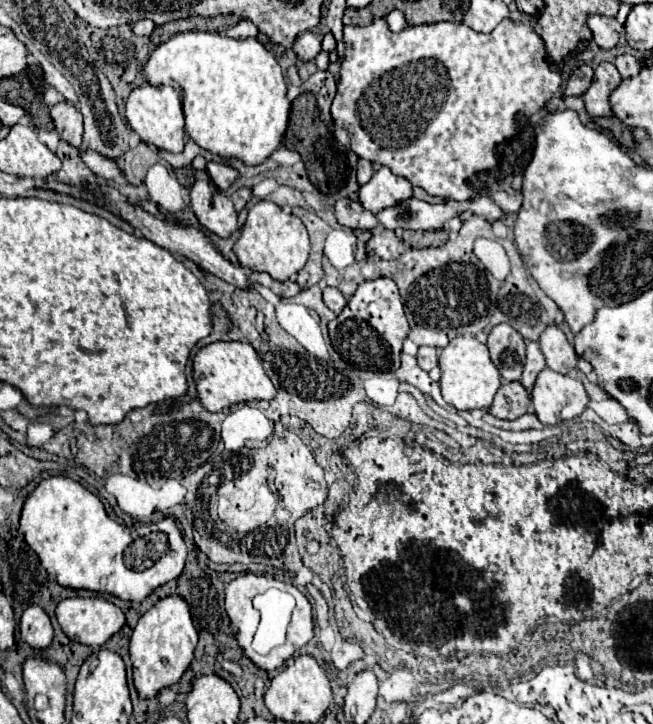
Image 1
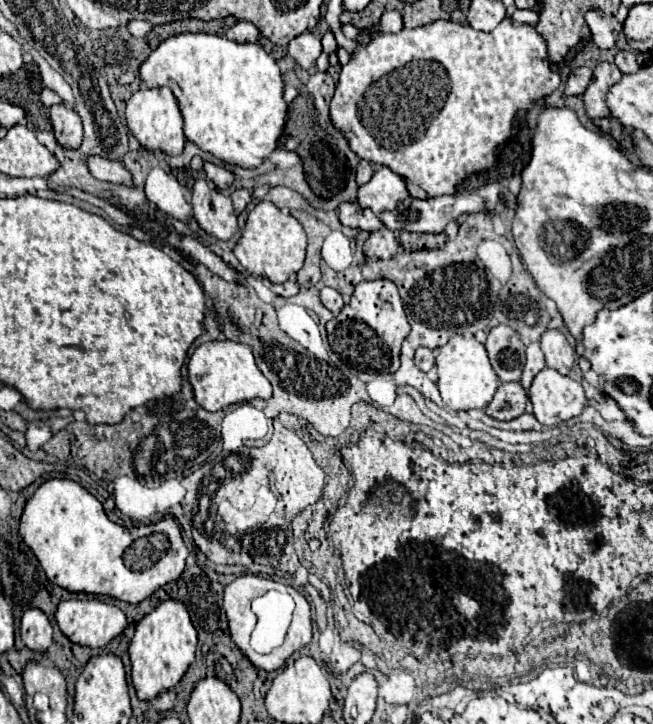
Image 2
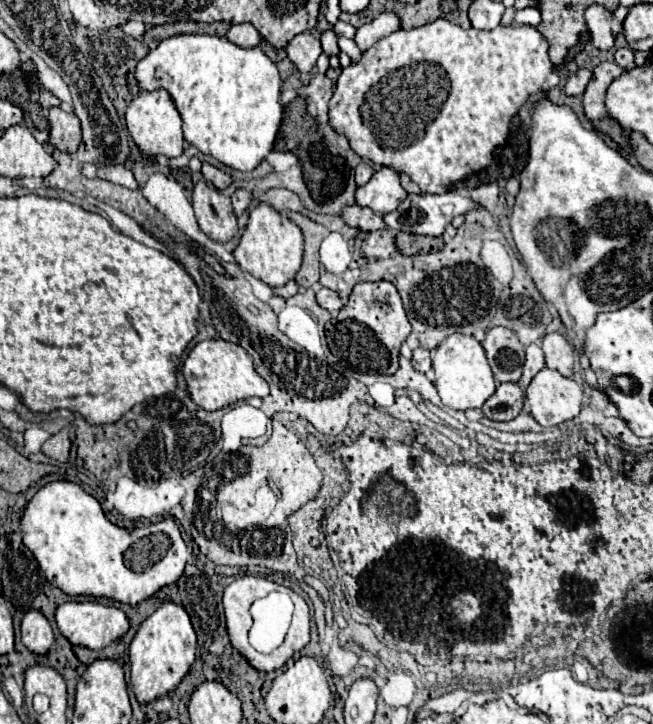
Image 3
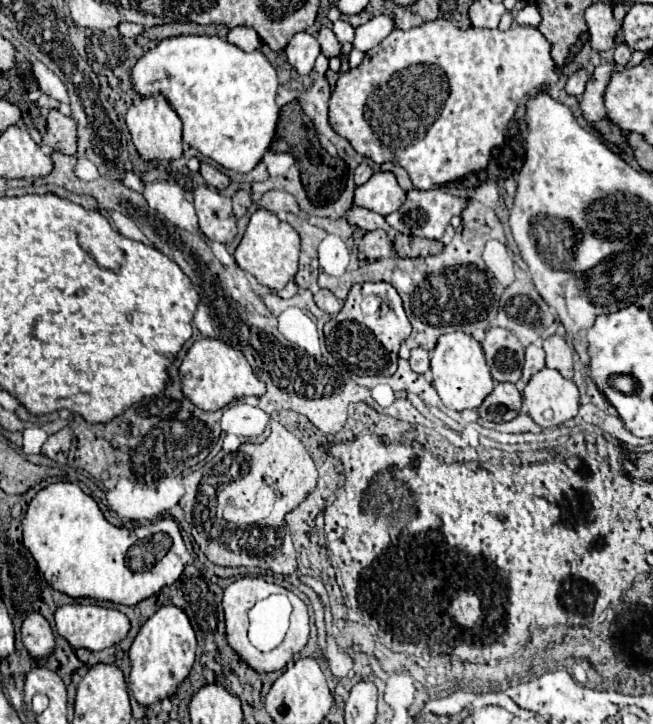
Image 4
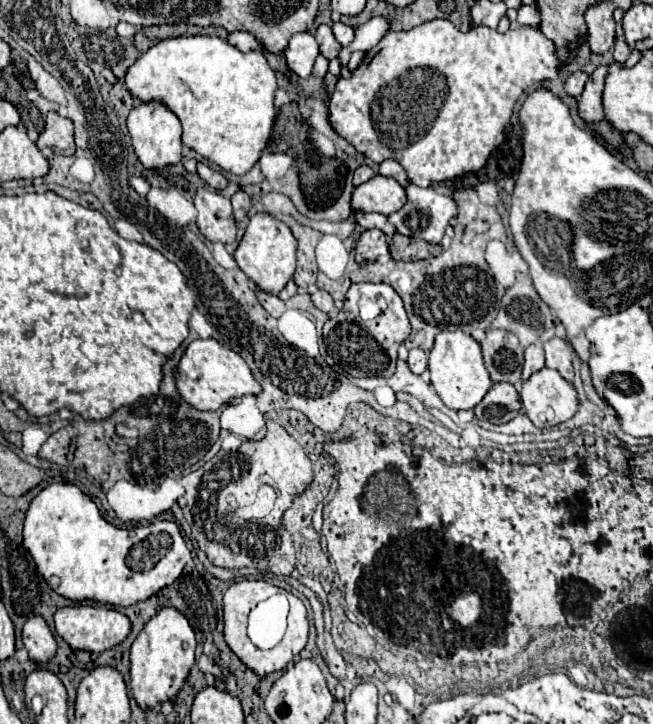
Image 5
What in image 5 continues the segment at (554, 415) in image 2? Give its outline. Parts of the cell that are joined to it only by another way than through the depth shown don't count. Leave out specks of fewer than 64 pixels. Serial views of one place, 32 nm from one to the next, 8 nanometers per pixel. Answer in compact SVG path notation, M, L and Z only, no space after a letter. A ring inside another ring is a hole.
M542 368L522 382L520 404L536 428L552 428L576 414L578 396L556 370Z

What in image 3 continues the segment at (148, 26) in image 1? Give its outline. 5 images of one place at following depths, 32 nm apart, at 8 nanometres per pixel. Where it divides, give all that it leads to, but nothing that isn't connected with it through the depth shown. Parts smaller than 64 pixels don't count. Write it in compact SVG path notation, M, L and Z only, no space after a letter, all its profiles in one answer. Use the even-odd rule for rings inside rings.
M126 22L122 24L122 32L132 38L142 38L142 34L146 32L146 26L142 22Z

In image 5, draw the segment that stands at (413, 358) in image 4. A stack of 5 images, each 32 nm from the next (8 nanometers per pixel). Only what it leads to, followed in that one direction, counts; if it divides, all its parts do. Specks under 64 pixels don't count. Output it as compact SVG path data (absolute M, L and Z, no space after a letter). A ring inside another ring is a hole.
M414 348L414 350L410 350L410 354L408 354L408 360L406 360L408 368L410 368L414 374L422 374L422 372L426 370L426 362L428 362L428 358L426 358L426 352L424 352L424 350L420 350L420 348Z

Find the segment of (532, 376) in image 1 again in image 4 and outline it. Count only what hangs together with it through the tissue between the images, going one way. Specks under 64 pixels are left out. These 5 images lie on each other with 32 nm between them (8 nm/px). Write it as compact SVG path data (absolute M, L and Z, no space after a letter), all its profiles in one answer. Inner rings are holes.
M532 344L526 348L526 362L524 362L524 374L522 380L528 382L532 378L532 374L536 374L538 370L542 370L544 364L544 350L538 344Z

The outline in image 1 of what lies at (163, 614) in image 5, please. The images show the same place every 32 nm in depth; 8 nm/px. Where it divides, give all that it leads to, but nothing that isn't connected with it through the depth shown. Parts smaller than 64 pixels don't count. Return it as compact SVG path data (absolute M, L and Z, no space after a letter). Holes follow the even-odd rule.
M168 596L150 608L136 624L130 638L132 678L140 698L154 698L162 688L176 684L194 658L198 632L190 618L190 608L180 596Z

